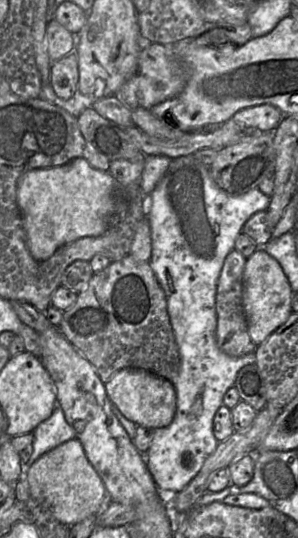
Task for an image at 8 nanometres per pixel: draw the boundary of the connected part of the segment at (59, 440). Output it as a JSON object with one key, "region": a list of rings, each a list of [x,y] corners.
{"region":[[[57,396],[52,415],[35,428],[33,436],[33,452],[29,461],[25,464],[25,473],[28,467],[43,454],[68,440],[76,438],[76,431],[67,422],[62,407],[57,402]]]}

